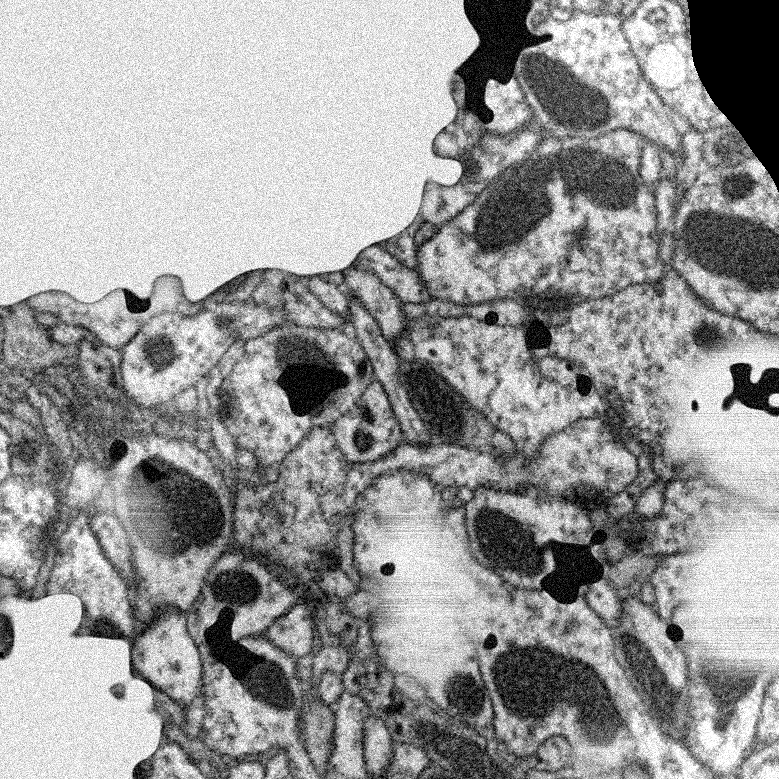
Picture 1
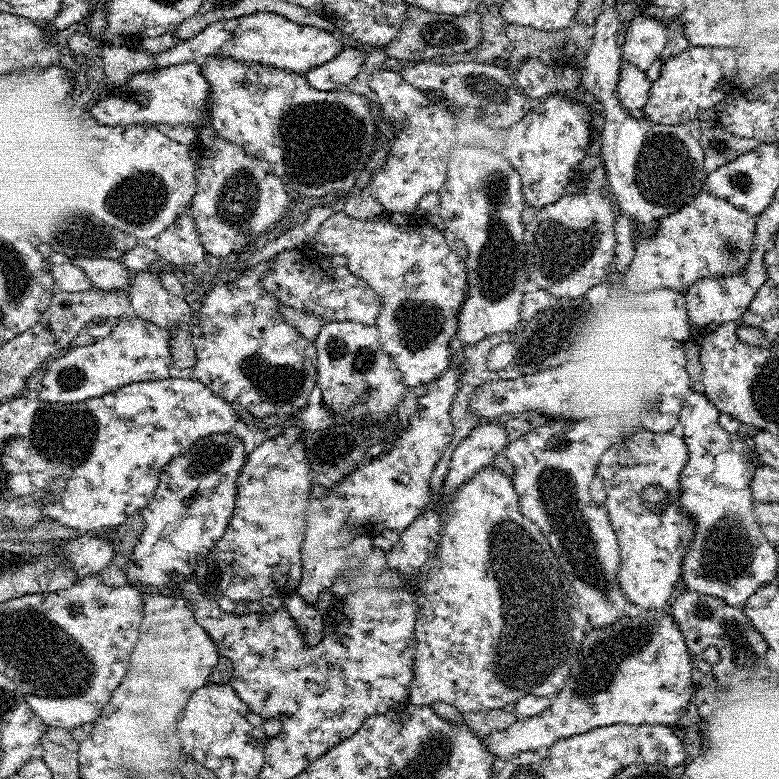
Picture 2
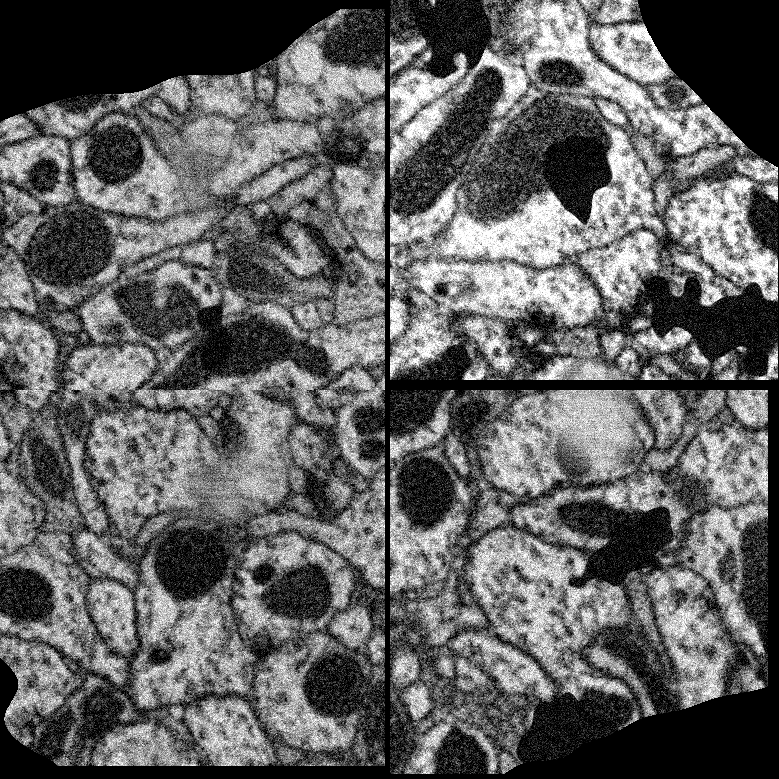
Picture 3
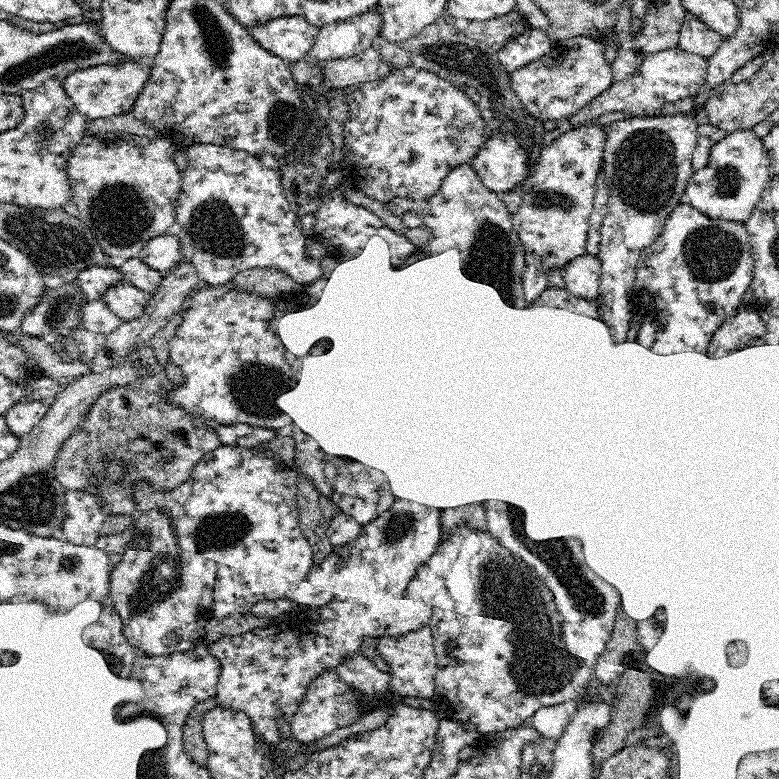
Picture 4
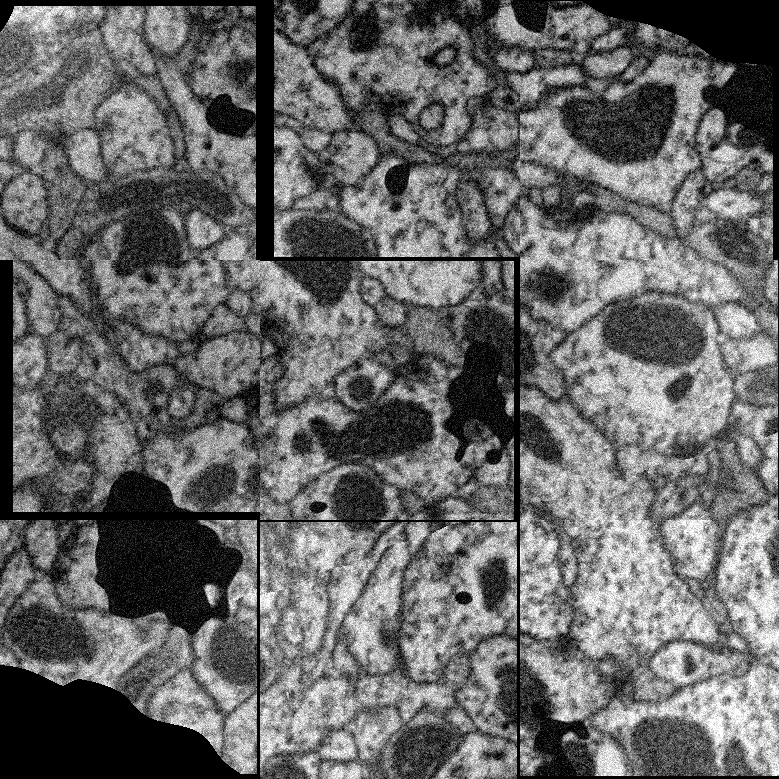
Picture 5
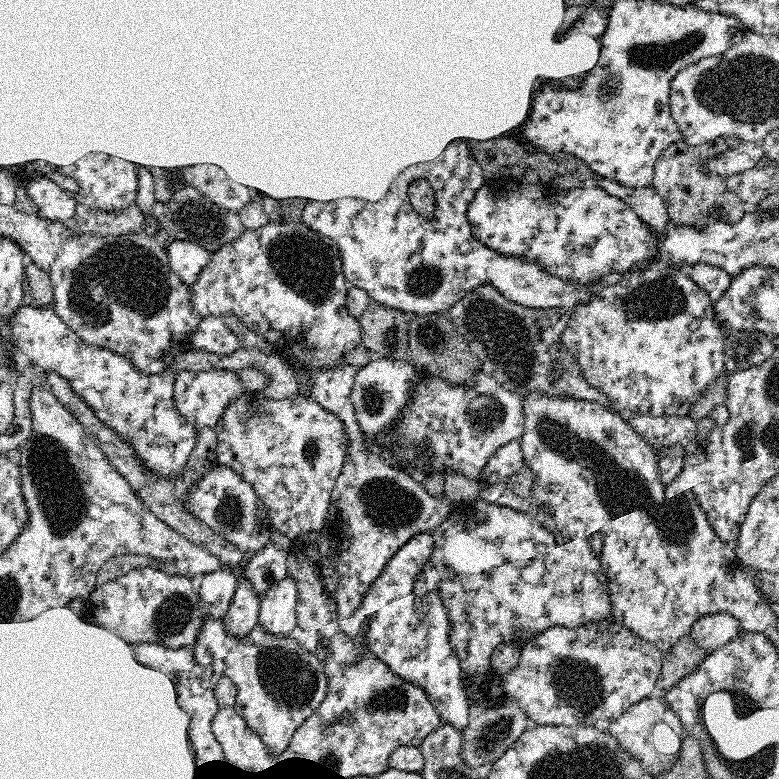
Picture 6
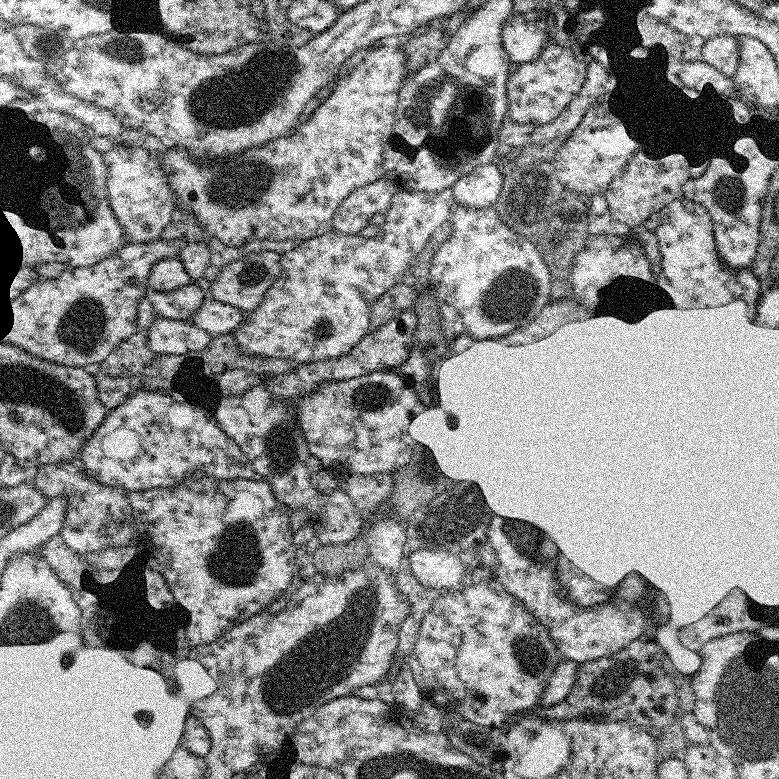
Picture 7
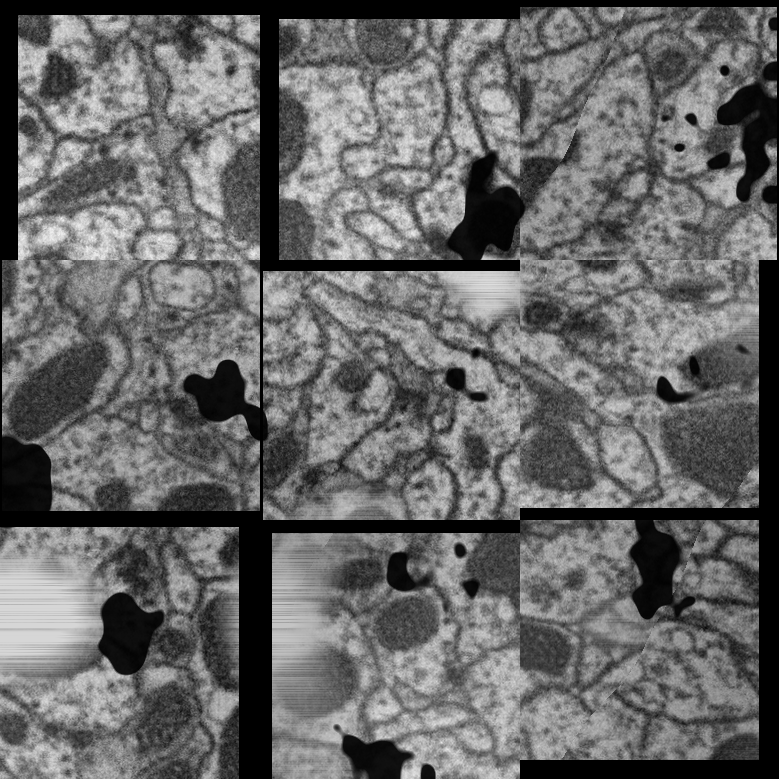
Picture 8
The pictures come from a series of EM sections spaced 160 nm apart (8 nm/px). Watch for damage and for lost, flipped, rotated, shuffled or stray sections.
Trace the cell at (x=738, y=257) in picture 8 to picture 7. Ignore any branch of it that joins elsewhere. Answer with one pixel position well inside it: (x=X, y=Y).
(x=490, y=282)

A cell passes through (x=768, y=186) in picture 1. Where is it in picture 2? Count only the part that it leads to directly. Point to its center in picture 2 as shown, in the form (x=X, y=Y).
(x=410, y=760)

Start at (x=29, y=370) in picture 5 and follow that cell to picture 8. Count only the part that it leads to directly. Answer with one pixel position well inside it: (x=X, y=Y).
(x=563, y=30)

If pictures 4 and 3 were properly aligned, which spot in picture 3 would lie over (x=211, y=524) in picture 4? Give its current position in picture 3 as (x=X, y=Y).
(x=573, y=471)

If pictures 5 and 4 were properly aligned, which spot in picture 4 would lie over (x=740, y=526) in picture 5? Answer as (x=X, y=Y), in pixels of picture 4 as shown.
(x=367, y=759)

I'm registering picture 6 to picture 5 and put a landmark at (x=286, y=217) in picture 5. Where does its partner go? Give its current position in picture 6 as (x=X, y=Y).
(x=248, y=237)

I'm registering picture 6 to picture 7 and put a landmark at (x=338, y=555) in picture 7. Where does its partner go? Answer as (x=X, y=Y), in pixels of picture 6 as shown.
(x=531, y=474)

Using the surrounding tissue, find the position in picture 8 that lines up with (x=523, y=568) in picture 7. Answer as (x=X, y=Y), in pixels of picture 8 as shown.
(x=29, y=48)

